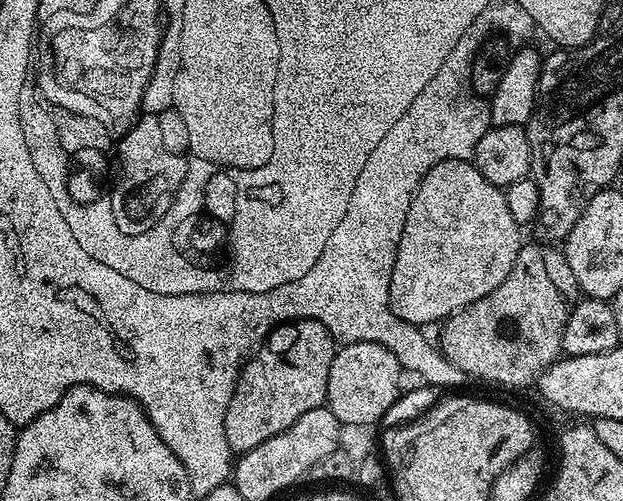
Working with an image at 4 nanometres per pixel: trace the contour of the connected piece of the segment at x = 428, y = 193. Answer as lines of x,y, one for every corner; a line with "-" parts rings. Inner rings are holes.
445,160
432,166
432,170
428,170
428,174
422,176
420,186
410,203
408,218
404,222
404,230
400,234
400,246
396,254
396,262
392,266
392,282
390,283
392,310
405,324
427,326
426,324
432,323
433,320
445,321
461,308
467,308
472,302
484,298
484,294
496,290
496,286
500,286
500,282
504,282
504,278
508,278
508,274
516,262
516,254
524,243
524,237
518,232
521,232
520,225
516,222
516,218
512,218
512,213
508,211
505,191
492,182
488,182
488,178
484,178
484,174
480,174
480,170
476,170
470,160

